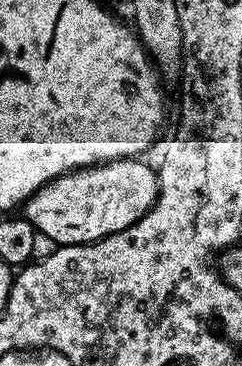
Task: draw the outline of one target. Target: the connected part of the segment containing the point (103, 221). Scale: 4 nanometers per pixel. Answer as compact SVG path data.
M123 157L120 161L108 161L104 165L89 165L86 169L73 169L71 173L63 173L61 177L56 177L50 183L46 183L36 194L29 197L22 206L22 215L27 219L38 233L42 235L50 235L50 239L54 239L57 247L67 247L69 245L85 245L91 241L101 241L110 235L114 235L118 231L126 231L126 227L130 227L134 223L138 223L138 219L142 219L142 215L146 215L152 210L152 204L156 201L156 197L160 194L160 179L155 168L152 169L144 162L144 159L133 159L131 157Z

